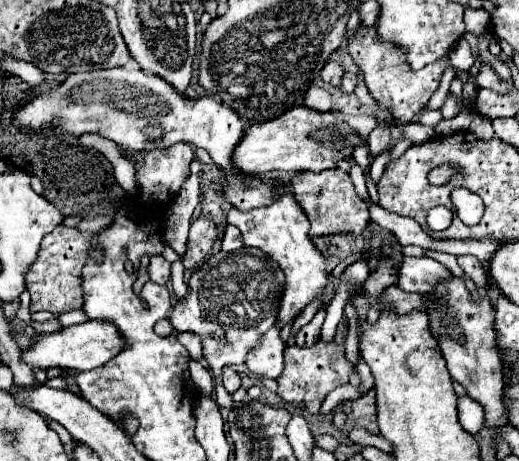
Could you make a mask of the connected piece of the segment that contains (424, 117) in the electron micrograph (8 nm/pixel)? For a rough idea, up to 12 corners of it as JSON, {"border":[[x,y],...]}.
{"border":[[421,110],[419,122],[435,128],[443,116],[439,110]]}

